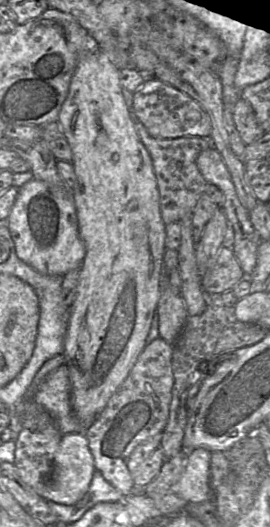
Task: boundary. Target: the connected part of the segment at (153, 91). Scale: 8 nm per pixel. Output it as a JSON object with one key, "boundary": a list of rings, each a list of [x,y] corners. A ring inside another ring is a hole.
{"boundary":[[[155,77],[146,80],[134,93],[132,113],[134,120],[141,121],[158,138],[209,136],[213,128],[210,114],[197,99]]]}

